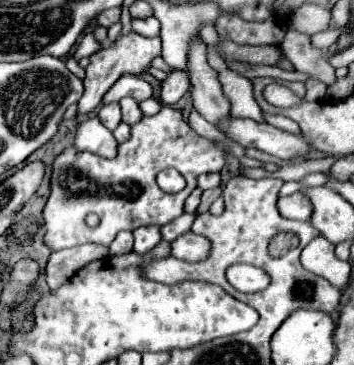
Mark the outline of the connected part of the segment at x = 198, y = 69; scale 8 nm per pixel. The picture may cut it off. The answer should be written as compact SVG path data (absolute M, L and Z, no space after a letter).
M191 39L191 51L187 59L187 69L191 75L191 95L193 107L213 125L219 119L229 115L229 101L221 91L221 83L217 81L217 73L207 65L207 45L199 39Z

